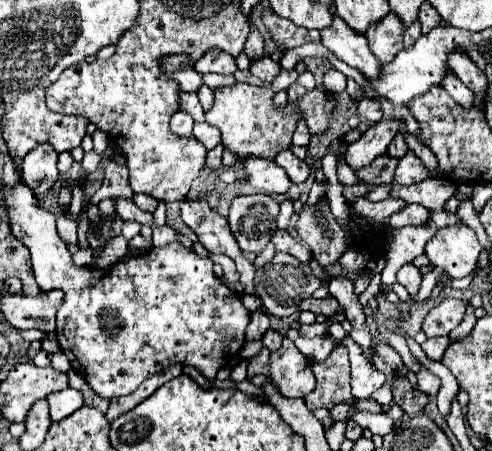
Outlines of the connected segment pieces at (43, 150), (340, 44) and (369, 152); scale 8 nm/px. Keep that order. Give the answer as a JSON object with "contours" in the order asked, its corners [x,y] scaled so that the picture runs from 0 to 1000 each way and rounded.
{"contours":[[[[102,319],[73,324],[45,355],[45,395],[73,435],[93,430],[122,395],[114,359],[118,359],[118,337]]],[[[679,35],[679,49],[671,62],[654,67],[654,98],[695,137],[724,151],[748,173],[768,173],[776,142],[772,133],[752,115],[748,93],[736,75],[720,75],[707,58],[699,58],[695,40]]],[[[776,262],[748,293],[740,293],[732,310],[724,310],[707,324],[703,346],[699,346],[703,364],[720,381],[752,368],[752,359],[760,350],[785,341],[785,328],[797,315],[797,306],[809,297],[809,284],[813,284],[809,262]]]]}

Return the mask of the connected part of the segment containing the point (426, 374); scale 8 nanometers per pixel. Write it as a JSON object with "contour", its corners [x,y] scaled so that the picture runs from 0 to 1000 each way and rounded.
{"contour":[[[858,816],[846,838],[850,838],[850,856],[854,856],[854,865],[858,865],[862,874],[870,874],[870,878],[886,878],[886,874],[890,874],[894,838],[882,834],[874,820],[862,820],[862,816]]]}

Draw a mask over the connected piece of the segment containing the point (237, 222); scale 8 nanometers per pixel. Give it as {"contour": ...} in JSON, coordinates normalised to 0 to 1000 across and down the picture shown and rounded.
{"contour":[[[484,435],[472,443],[463,497],[496,563],[528,563],[553,528],[569,452],[553,435]]]}

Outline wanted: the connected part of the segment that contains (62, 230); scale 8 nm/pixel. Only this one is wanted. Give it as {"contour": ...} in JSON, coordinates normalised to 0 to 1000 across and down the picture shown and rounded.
{"contour":[[[122,475],[118,483],[114,483],[114,492],[118,492],[118,519],[122,519],[122,528],[134,537],[134,541],[154,541],[154,492],[150,488],[138,488],[130,475]]]}

